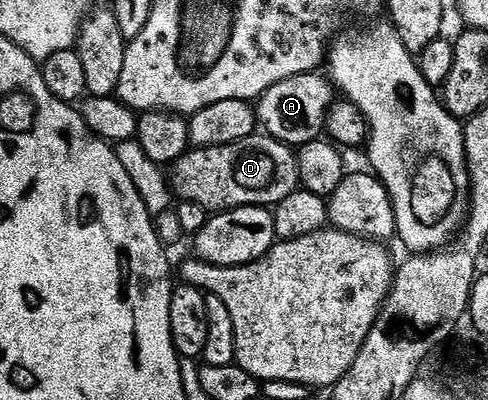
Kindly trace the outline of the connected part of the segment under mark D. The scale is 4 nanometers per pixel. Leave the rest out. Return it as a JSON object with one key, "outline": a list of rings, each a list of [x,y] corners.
{"outline":[[[266,134],[241,138],[231,145],[196,148],[173,165],[173,188],[183,200],[199,203],[208,213],[255,205],[274,206],[300,187],[296,149]]]}

